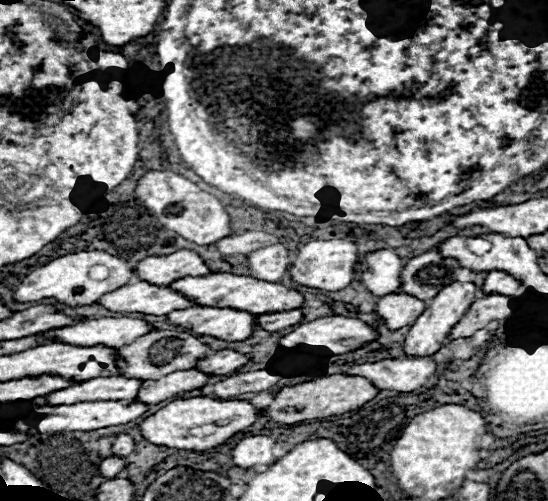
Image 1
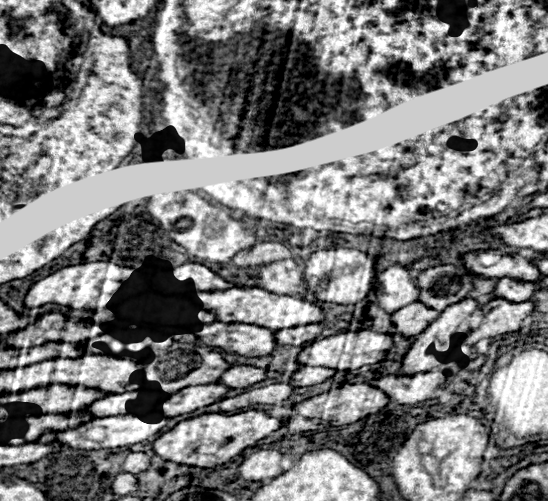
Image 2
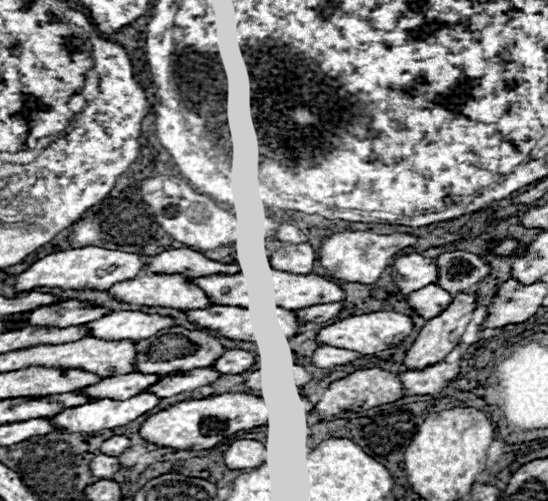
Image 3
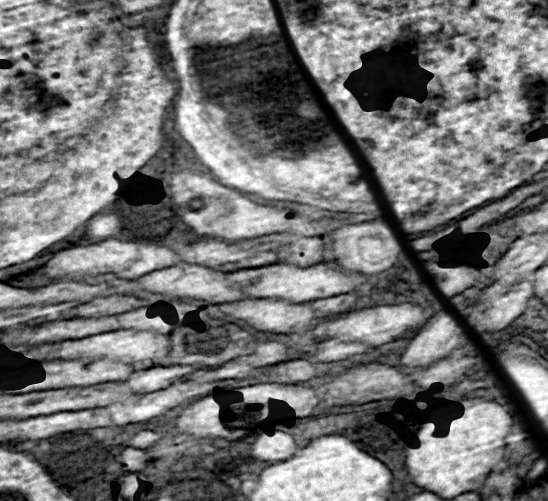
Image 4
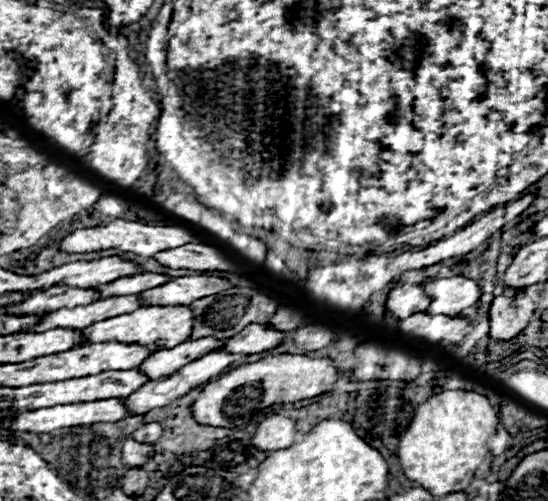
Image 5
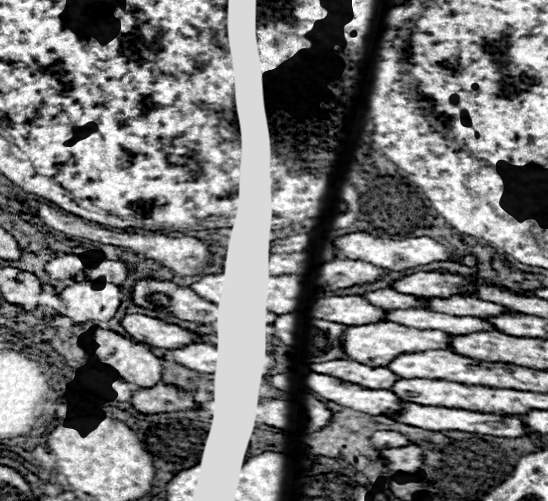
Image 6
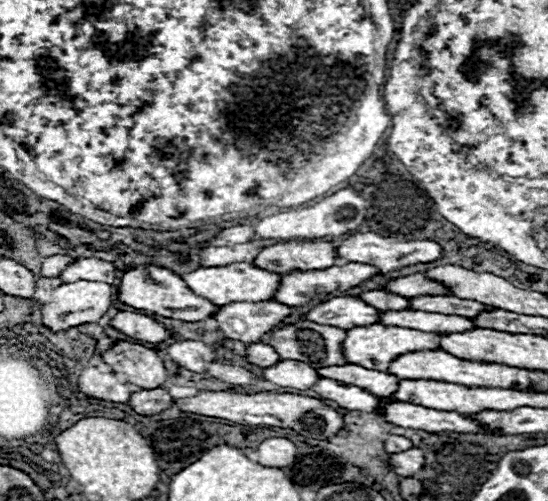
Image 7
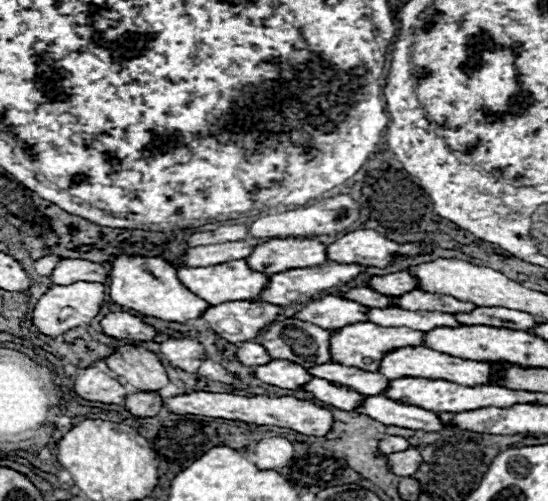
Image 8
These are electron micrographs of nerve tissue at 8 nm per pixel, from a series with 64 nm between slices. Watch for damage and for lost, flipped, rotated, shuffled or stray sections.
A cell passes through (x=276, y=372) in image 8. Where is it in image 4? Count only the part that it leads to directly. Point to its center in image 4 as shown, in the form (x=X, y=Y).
(x=234, y=370)

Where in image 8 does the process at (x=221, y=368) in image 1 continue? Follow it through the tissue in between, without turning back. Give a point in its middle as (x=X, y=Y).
(x=253, y=354)

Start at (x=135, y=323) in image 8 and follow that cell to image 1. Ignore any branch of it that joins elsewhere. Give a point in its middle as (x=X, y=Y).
(x=326, y=336)

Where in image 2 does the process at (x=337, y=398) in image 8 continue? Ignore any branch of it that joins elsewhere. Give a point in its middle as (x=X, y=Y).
(x=107, y=432)

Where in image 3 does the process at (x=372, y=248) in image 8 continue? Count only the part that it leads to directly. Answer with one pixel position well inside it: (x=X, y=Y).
(x=76, y=269)

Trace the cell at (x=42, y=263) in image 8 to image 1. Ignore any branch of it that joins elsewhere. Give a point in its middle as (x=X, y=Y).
(x=425, y=276)

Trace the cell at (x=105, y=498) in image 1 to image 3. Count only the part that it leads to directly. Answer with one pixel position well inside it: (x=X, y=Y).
(x=105, y=493)

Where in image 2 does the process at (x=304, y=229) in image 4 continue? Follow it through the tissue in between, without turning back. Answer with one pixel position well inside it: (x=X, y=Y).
(x=260, y=254)

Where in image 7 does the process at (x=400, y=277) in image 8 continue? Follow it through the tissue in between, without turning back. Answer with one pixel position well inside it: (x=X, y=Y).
(x=413, y=286)

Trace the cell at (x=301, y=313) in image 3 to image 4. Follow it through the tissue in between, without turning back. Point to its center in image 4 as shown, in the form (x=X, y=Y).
(x=324, y=308)

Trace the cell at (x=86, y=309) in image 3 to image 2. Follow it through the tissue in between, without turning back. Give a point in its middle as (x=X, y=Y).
(x=53, y=327)

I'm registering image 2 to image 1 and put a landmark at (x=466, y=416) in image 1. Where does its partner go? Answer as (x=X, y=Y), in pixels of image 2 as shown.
(x=469, y=423)

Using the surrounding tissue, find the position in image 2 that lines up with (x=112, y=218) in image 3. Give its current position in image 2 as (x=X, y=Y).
(x=126, y=232)

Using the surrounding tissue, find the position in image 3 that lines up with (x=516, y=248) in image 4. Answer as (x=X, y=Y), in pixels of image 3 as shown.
(x=541, y=240)

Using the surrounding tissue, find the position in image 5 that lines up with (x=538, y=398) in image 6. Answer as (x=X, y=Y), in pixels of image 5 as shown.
(x=21, y=391)

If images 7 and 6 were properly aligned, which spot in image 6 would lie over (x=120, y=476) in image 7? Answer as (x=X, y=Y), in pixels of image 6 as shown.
(x=113, y=477)

